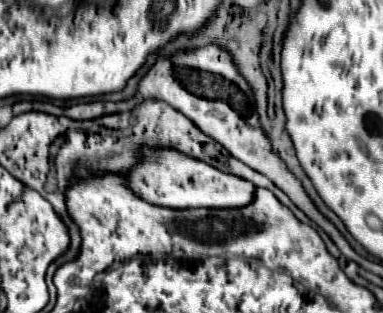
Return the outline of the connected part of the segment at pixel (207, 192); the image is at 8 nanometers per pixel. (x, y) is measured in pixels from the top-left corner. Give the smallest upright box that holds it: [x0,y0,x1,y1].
[119,145,255,209]

